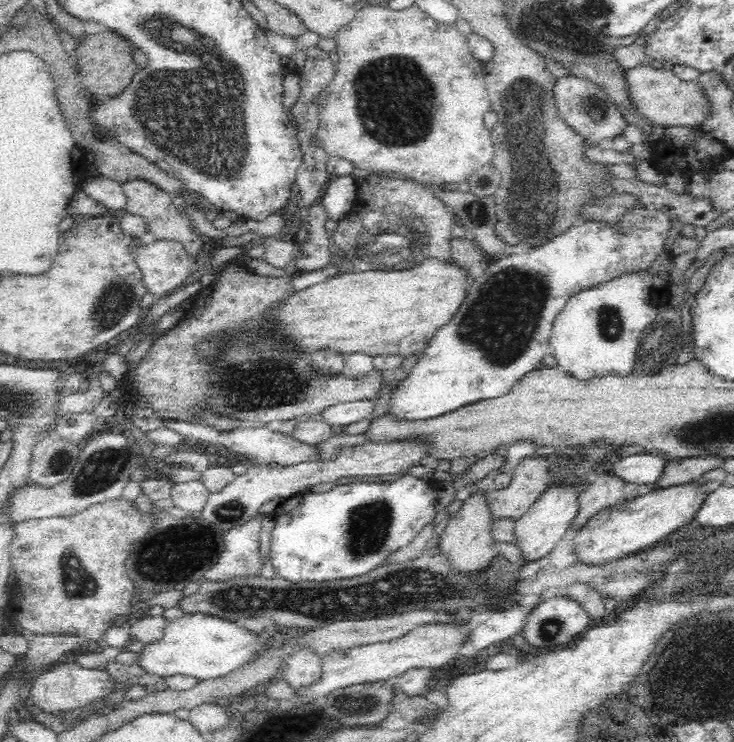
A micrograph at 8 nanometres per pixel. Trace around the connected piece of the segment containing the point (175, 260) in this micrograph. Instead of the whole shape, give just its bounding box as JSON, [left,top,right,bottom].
[136,240,194,299]

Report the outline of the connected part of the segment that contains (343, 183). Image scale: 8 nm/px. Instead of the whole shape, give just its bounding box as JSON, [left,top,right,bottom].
[321,174,359,221]

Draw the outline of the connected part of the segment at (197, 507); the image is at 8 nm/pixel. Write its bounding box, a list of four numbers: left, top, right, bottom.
[171,480,209,516]

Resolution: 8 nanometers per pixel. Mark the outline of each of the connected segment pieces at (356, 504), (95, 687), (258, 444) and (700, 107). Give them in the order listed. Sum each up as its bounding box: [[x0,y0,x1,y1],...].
[[271,474,442,582],[29,663,117,717],[163,418,322,467],[623,63,708,128]]

